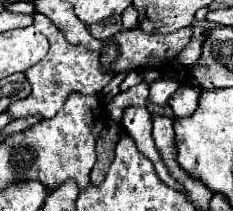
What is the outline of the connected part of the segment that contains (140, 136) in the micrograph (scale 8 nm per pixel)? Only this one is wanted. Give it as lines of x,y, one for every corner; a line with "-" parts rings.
127,107
123,111
123,119
121,125
125,127
125,133
135,141
135,147
147,155
147,159
153,163
159,179
163,183
167,183
167,187
187,195
187,191
183,189
183,185
169,173
169,169
165,167
161,153
155,147
155,141
151,137
151,113
147,111
147,107

